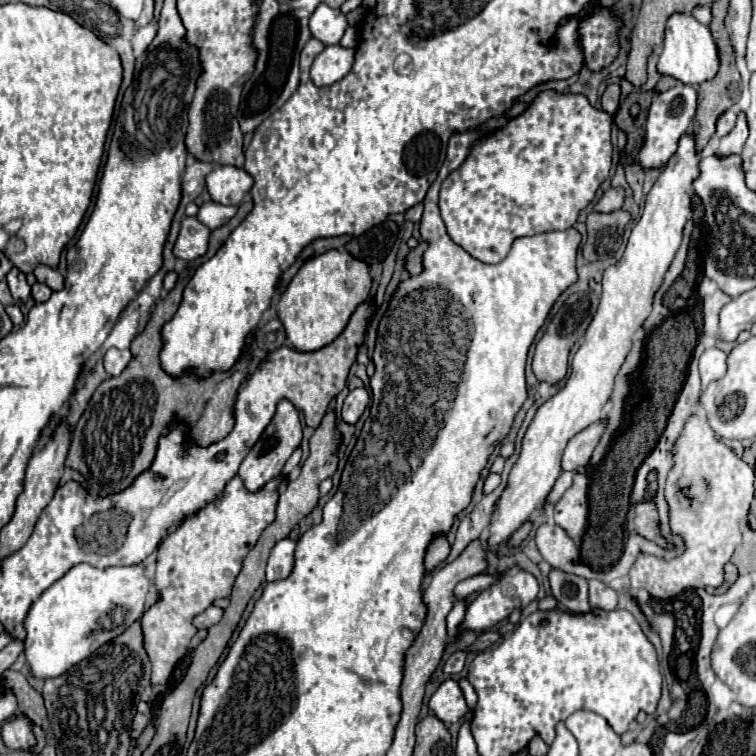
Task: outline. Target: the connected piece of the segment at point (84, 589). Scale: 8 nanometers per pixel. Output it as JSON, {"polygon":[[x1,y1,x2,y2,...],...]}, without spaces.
{"polygon":[[89,564,73,566,41,594,25,618,27,638,23,644,33,676,61,676,99,646,123,634,143,616,149,588,151,580,145,576,143,564,109,568,93,568]]}

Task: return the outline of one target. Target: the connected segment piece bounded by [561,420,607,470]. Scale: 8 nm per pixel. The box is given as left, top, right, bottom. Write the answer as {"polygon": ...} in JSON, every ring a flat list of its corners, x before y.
{"polygon":[[599,420,591,426,587,426,583,432,579,432,577,436,573,436,563,452,563,462,561,468,563,470,577,470,581,466,585,466,589,462,589,456,593,454,595,446,599,444,603,432,605,432,607,420]]}

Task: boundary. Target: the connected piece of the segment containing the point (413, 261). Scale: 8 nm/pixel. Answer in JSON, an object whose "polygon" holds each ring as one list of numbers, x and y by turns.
{"polygon":[[419,242,419,246,415,250,411,250,409,254,409,262,407,262,407,270,409,274,417,276,423,272,423,254,427,250,427,242]]}

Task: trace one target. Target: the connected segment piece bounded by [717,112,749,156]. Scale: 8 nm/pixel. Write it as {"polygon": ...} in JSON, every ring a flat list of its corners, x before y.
{"polygon":[[741,112,737,116,737,126,721,140,721,146,717,150,719,156,727,156,727,154,739,154,743,150,743,144,749,136,749,126,747,126,747,120,745,120,745,114]]}

